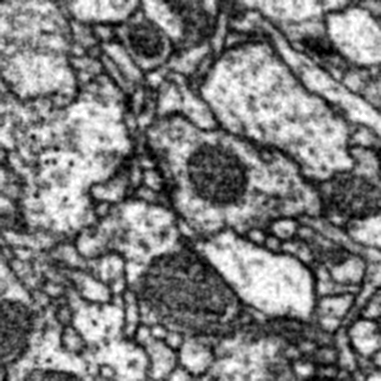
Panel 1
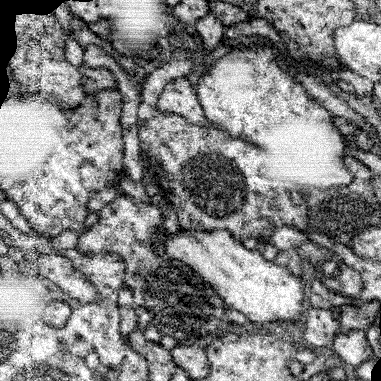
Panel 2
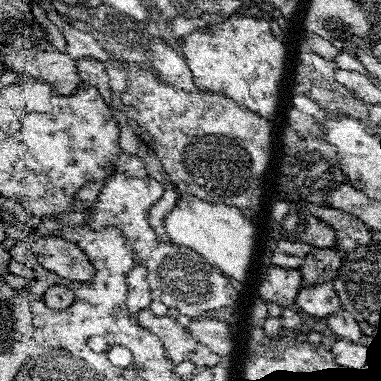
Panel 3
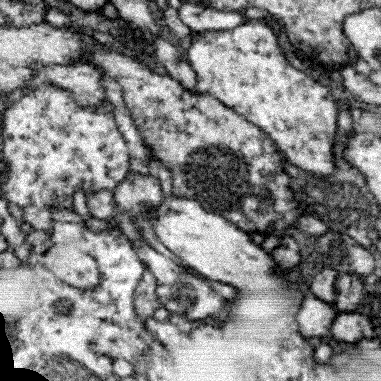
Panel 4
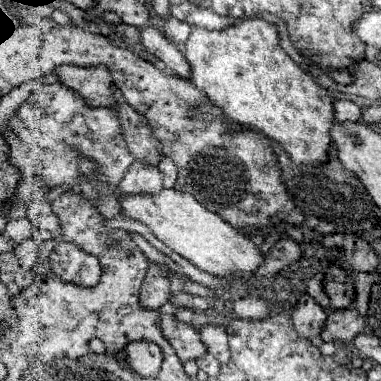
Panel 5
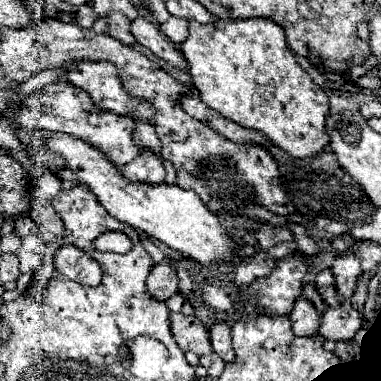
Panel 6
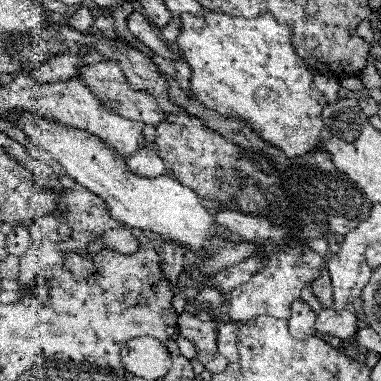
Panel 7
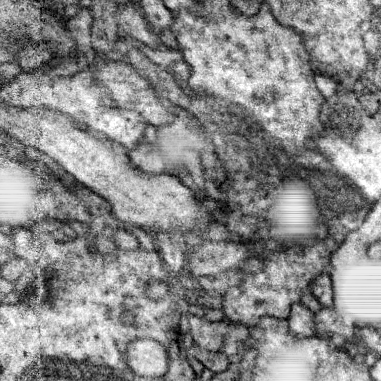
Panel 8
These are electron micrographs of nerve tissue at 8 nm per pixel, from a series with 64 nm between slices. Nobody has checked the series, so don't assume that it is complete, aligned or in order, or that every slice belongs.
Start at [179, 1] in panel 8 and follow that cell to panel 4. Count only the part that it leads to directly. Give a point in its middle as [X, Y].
[199, 18]

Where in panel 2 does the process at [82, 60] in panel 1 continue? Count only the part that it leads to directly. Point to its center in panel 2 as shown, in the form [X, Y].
[95, 78]

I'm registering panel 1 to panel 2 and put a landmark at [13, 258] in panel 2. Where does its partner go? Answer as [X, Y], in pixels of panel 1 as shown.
[18, 256]

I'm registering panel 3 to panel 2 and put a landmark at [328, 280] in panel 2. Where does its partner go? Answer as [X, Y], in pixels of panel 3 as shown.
[293, 238]

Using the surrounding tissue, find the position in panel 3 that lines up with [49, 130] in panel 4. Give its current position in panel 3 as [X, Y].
[34, 121]

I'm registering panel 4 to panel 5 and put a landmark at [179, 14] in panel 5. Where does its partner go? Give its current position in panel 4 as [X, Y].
[179, 14]

